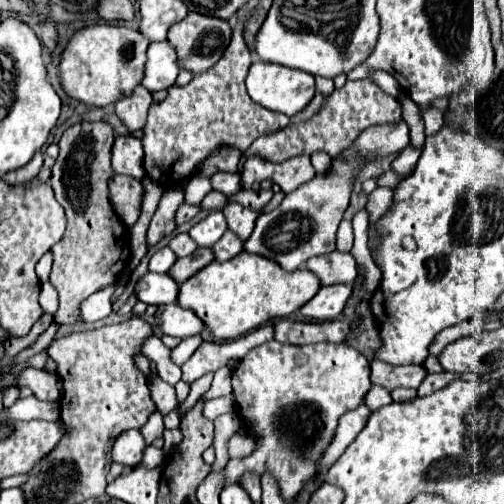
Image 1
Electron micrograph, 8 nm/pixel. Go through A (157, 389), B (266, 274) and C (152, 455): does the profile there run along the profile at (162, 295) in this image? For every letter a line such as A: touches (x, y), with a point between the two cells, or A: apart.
A: apart
B: touches (177, 293)
C: apart

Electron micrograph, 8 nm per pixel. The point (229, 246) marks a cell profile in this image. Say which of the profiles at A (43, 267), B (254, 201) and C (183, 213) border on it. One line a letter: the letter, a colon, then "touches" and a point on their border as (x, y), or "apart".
A: apart
B: apart
C: apart

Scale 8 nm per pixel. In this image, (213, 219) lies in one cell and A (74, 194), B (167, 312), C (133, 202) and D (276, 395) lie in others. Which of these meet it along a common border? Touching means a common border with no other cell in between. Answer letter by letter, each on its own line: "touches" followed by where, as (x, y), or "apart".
A: apart
B: apart
C: apart
D: apart

